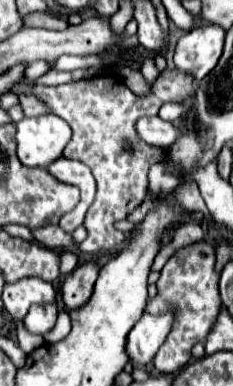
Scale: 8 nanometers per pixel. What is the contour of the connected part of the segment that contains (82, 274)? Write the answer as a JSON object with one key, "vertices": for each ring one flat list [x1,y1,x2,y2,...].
{"vertices":[[85,262,67,274,63,282,63,302,67,310,77,310,89,302,97,274,99,266,95,262]]}

